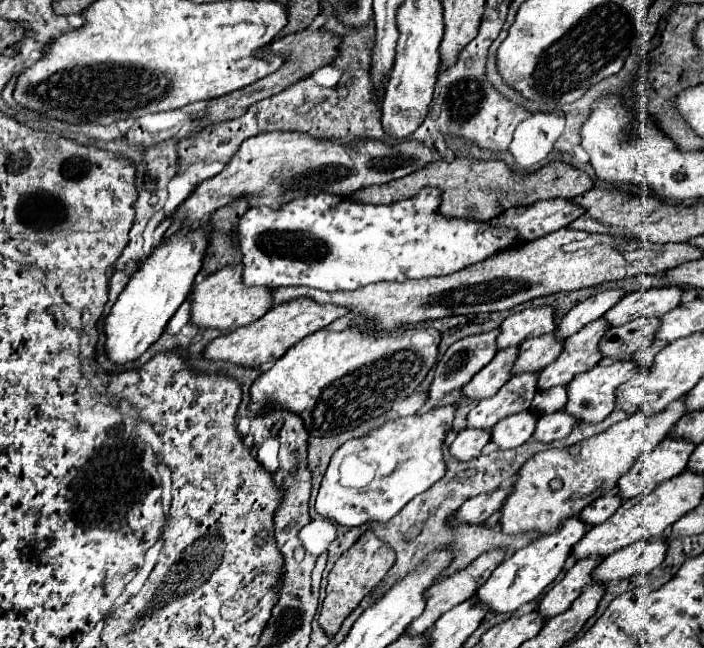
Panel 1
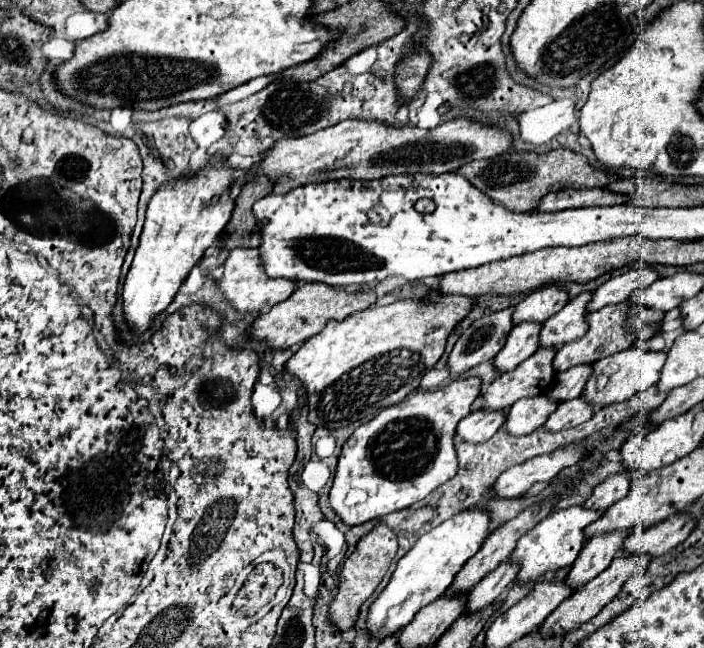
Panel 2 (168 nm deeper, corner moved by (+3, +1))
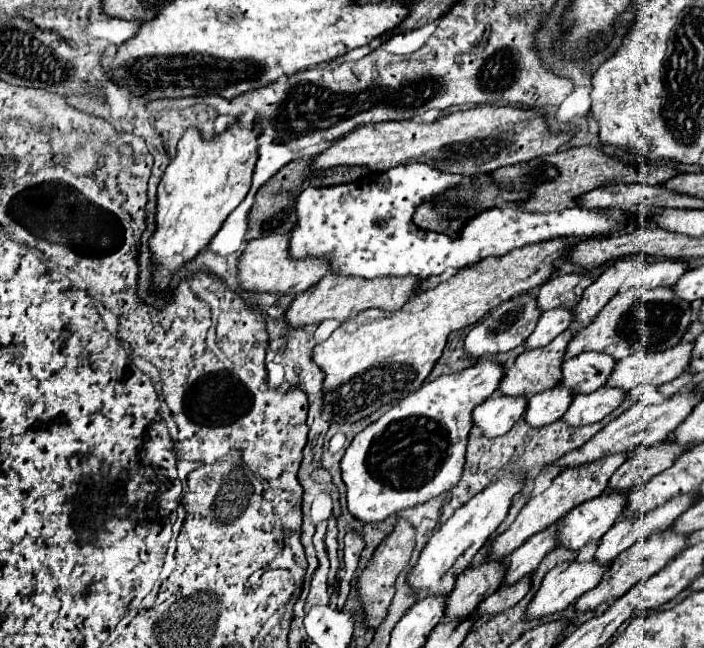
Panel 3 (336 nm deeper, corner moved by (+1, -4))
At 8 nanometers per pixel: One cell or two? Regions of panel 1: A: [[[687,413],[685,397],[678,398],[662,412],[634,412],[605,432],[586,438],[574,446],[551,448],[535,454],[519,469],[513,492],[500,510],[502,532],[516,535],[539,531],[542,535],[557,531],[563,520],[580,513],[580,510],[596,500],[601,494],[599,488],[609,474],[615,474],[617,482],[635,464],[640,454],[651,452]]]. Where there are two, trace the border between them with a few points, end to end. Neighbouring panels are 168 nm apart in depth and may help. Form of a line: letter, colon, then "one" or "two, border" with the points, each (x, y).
A: one

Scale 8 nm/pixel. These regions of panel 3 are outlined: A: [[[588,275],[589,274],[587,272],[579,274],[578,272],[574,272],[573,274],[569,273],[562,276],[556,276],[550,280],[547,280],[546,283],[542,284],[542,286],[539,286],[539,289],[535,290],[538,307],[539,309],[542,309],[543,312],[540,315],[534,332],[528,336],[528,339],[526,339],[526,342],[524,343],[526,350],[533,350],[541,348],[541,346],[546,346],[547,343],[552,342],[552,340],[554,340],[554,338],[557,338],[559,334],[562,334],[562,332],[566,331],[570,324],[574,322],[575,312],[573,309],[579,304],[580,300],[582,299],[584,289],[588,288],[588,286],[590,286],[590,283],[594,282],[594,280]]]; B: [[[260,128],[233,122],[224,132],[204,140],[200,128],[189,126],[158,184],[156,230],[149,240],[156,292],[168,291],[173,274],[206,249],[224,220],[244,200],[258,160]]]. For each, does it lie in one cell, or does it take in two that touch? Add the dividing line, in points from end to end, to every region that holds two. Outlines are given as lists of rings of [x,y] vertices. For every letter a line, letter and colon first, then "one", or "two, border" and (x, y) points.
A: two, border (572, 309), (554, 307), (543, 311)
B: one

